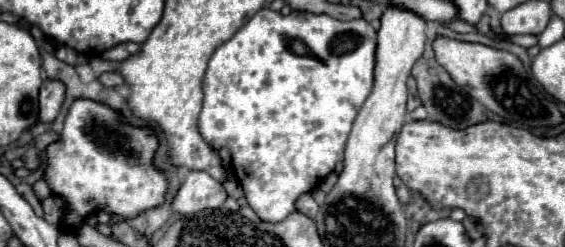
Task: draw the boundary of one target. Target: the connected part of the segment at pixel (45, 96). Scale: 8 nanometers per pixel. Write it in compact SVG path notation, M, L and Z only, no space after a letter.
M45 80L39 92L39 124L49 124L59 114L59 108L65 98L65 88L61 82Z

